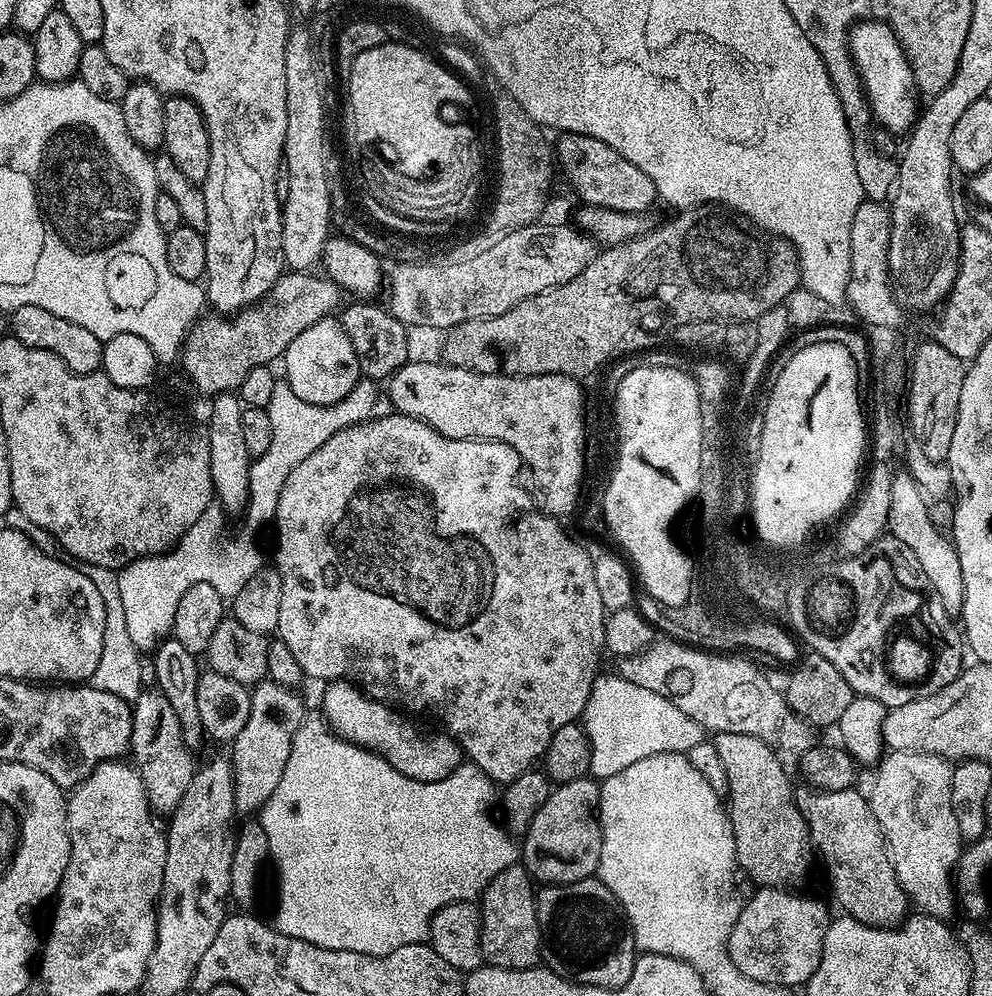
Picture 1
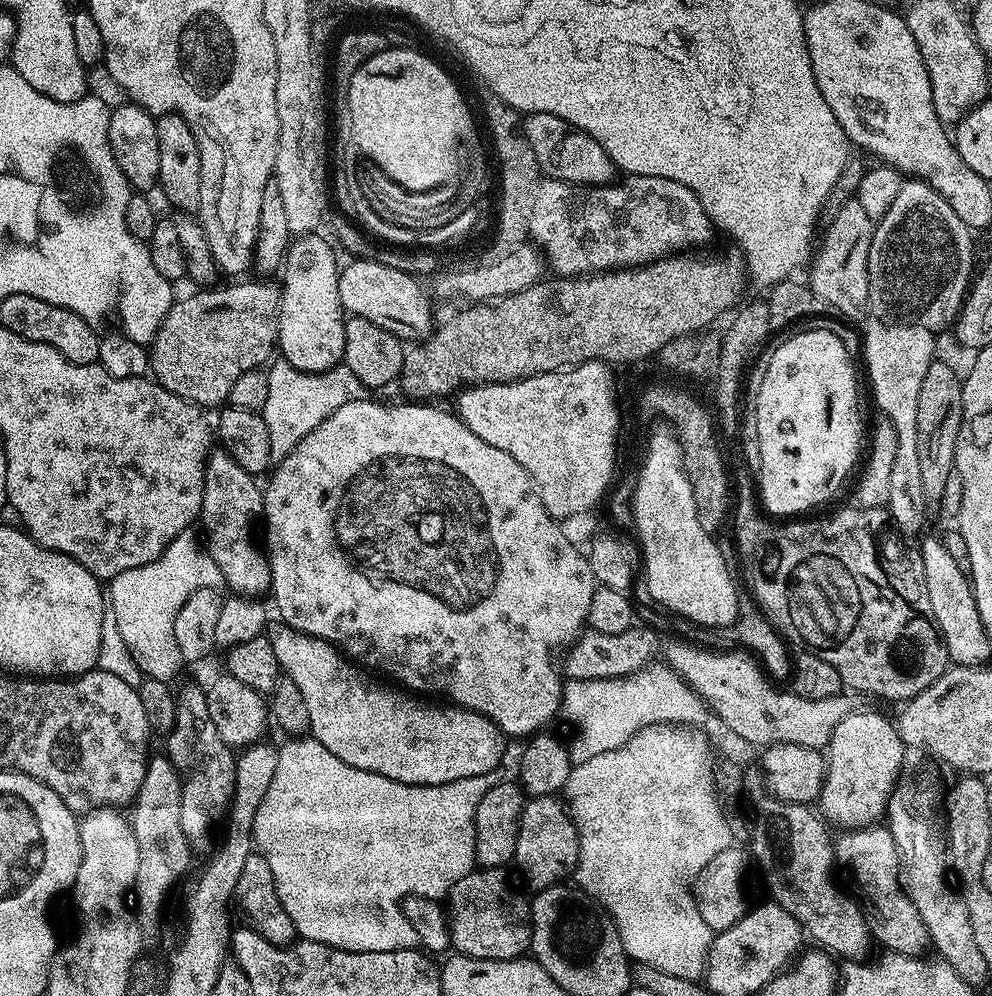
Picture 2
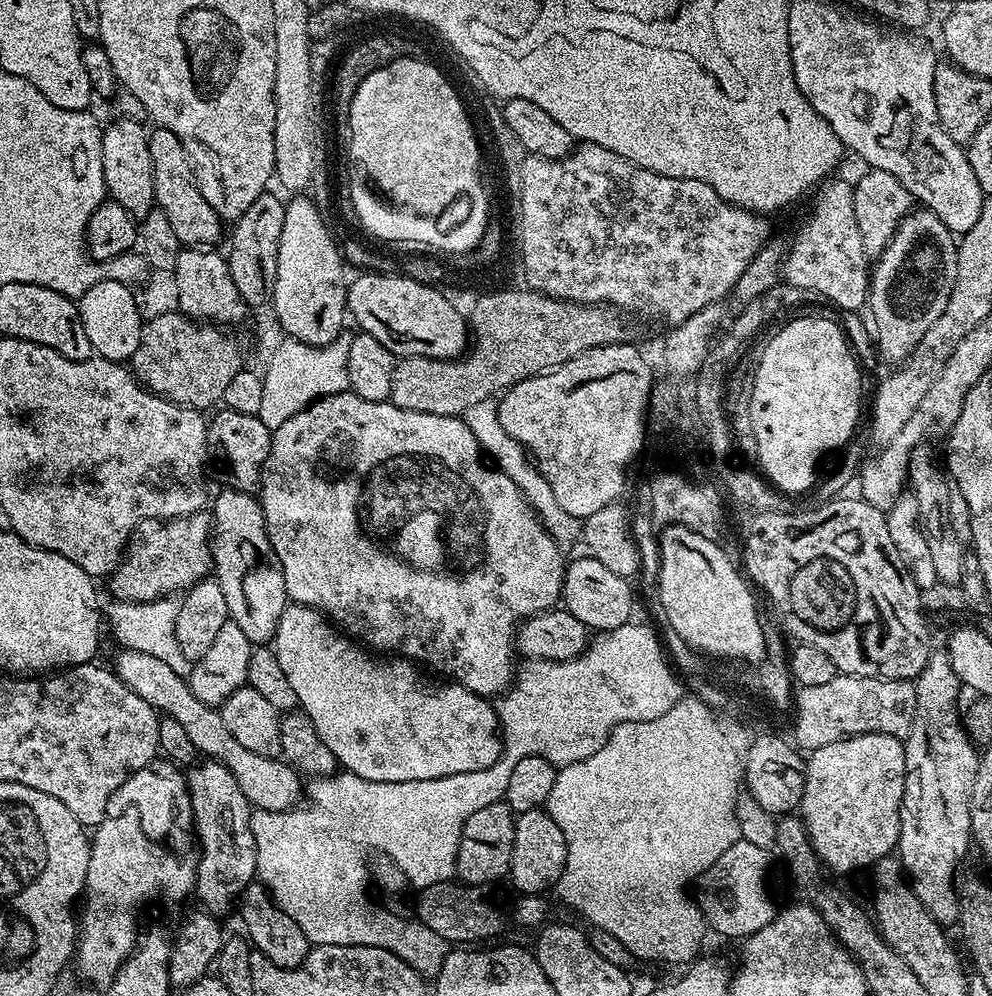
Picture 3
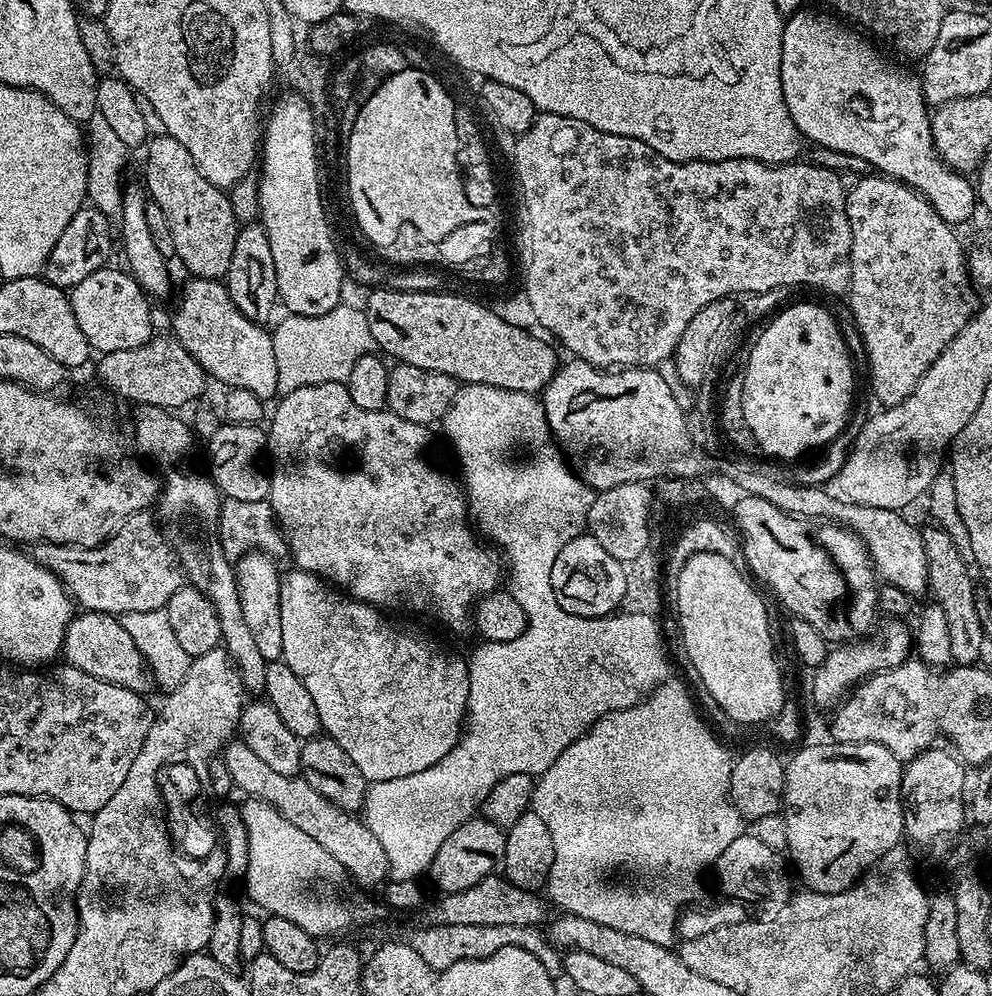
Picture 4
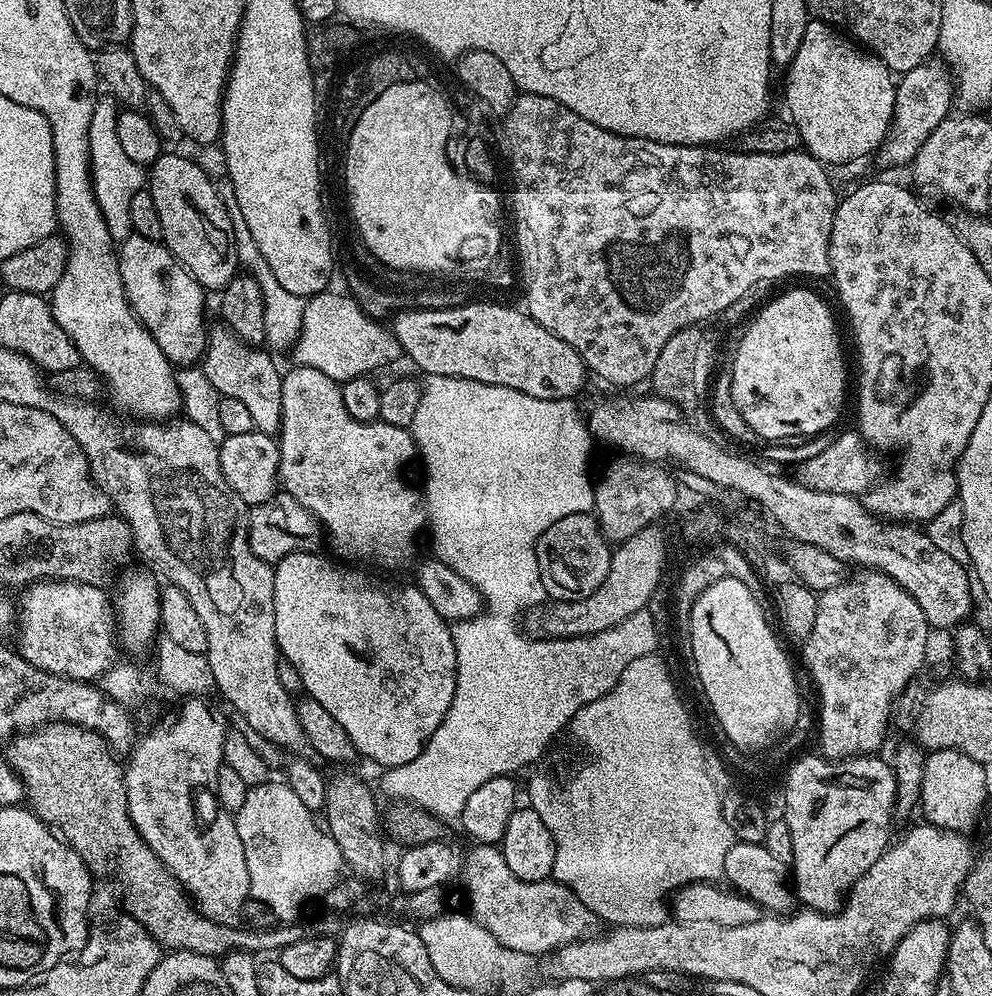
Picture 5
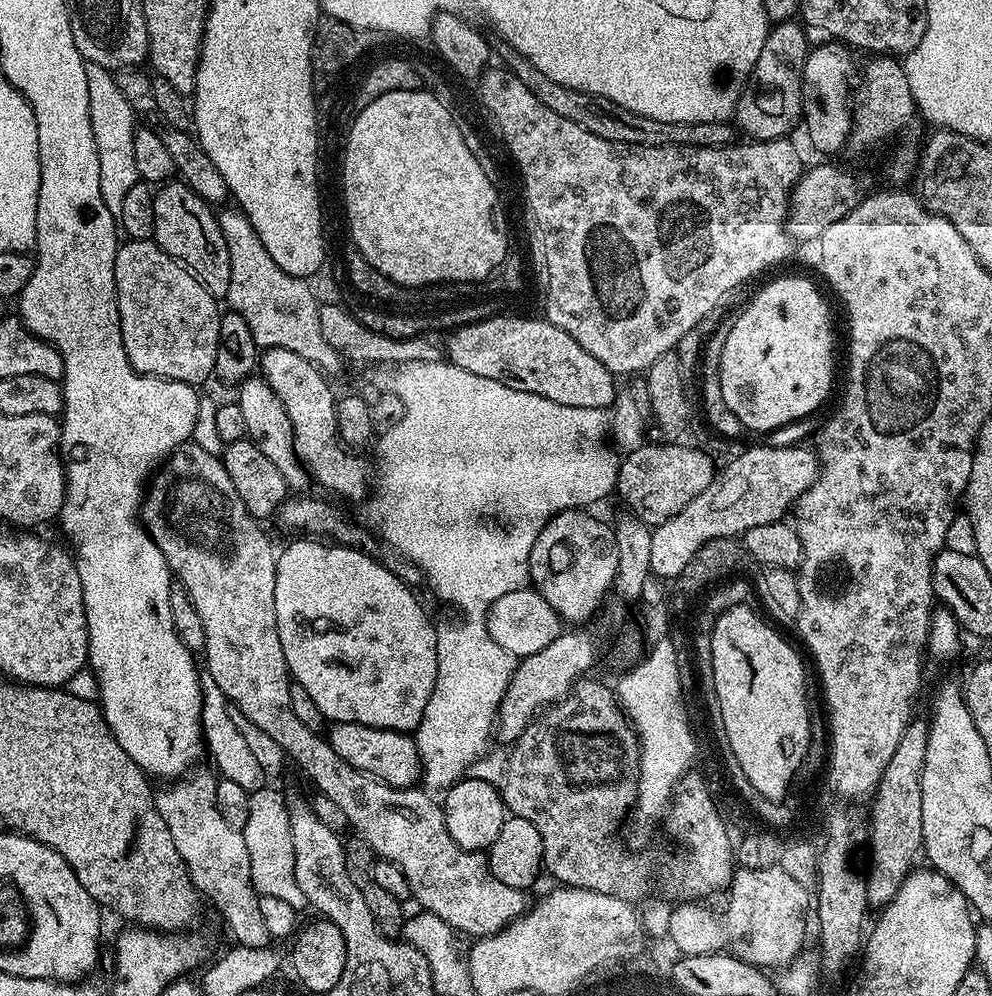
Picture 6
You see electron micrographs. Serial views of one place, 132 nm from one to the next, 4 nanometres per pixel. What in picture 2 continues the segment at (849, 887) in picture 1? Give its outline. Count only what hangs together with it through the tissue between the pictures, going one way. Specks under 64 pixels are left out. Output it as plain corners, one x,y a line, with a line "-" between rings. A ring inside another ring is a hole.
869,826
866,828
850,828
839,833
834,840
834,847
836,850
836,862
837,865
842,869
845,868
848,871
848,876
852,879
852,884
856,887
855,895
858,897
859,903
862,905
864,910
864,917
868,923
868,929
872,932
872,939
881,949
897,952
898,954
906,954
907,956
918,956
927,953
930,948
930,941
928,939
928,931
926,930
926,922
922,922
922,917
918,915
918,909
914,907
914,902
910,902
910,898
904,893
902,887
902,880
900,875
900,855
898,850
894,846
894,834
890,834
890,830
886,826

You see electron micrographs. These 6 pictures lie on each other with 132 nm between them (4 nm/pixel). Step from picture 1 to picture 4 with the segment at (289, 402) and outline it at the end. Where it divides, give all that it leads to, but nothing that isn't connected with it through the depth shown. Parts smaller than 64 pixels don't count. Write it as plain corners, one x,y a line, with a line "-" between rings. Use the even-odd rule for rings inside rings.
341,302
334,310
317,316
288,315
285,321
271,329
274,342
274,363
278,366
278,393
302,390
302,386
314,386
322,382
347,381
350,370
354,370
354,362
358,358
373,355
376,343
370,334
370,322
366,318
363,307
355,308
352,304

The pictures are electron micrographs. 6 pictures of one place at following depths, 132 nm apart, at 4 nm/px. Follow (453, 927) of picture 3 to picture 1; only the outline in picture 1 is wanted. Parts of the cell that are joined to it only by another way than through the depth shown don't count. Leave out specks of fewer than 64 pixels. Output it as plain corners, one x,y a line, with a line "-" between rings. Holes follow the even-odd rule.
523,863
501,867
478,900
480,910
480,954
498,968
531,968
541,959
541,937
536,913
534,881

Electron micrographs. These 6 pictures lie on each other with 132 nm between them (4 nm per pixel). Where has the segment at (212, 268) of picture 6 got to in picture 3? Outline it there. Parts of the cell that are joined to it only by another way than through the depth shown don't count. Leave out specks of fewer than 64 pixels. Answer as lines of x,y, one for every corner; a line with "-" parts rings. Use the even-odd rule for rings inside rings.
156,126
149,131
150,158
154,166
154,194
156,207
166,214
174,234
178,234
184,246
216,246
220,240
220,215
202,198
200,183
196,181
196,173
192,167
182,142
178,142
178,134
170,134
170,130

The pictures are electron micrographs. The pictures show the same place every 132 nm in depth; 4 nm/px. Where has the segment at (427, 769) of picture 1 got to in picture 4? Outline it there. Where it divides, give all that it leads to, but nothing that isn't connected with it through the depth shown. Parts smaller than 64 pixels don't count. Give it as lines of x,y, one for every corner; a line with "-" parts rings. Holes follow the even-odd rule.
285,571
280,577
283,661
290,666
290,670
294,670
294,674
298,674
298,678
302,678
302,686
306,686
310,698
314,698
321,729
330,739
338,742
338,746
342,746
346,754
350,754
354,766
358,766
358,770
362,770
362,774
370,782
406,778
406,774
418,774
418,770
426,770
434,766
434,762
442,762
442,758
446,758
446,754
450,754
450,750
460,741
460,734
466,723
470,694
467,659
456,652
447,652
442,645
435,644
424,636
415,636
412,632
395,628
384,617
387,615
381,609
373,608
371,604
363,604
361,600
353,600
351,596
321,580
313,572
291,571

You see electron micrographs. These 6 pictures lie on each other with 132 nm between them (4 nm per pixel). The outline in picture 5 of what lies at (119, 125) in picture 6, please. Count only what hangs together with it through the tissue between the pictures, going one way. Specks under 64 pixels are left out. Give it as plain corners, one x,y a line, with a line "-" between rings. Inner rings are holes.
104,94
97,99
94,115
90,118
90,167
92,168
92,185
98,206
102,210
102,218
106,218
106,230
110,230
110,238
114,242
125,240
133,235
130,222
130,201
145,187
146,172
138,162
127,156
118,139
118,118
122,111
111,96

